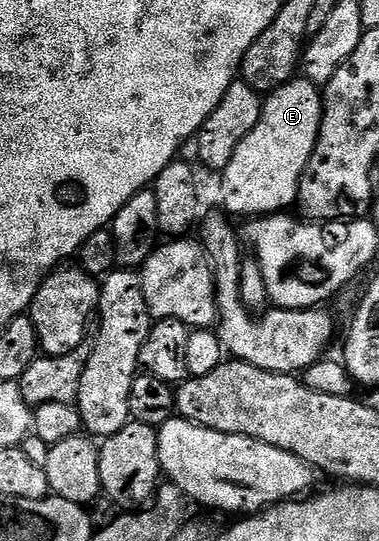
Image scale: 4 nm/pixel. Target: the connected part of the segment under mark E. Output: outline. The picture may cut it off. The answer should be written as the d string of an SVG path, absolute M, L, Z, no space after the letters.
M295 77L280 89L269 92L262 105L262 119L256 129L240 141L240 149L236 149L232 161L228 161L225 171L221 172L223 208L231 216L250 215L246 217L269 217L293 208L298 202L302 174L318 140L321 120L319 84L305 77Z

